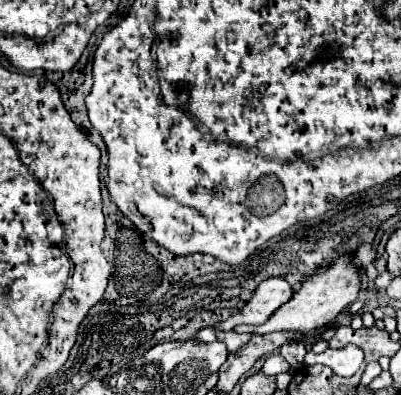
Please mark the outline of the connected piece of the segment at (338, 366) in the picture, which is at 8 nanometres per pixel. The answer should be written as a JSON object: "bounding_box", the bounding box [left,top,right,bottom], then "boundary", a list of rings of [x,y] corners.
{"bounding_box":[305,345,363,377],"boundary":[[[347,345],[343,349],[329,347],[327,351],[323,351],[319,355],[309,351],[305,355],[305,365],[315,365],[315,363],[323,363],[323,365],[331,367],[341,377],[353,377],[363,363],[363,351],[357,345]]]}

